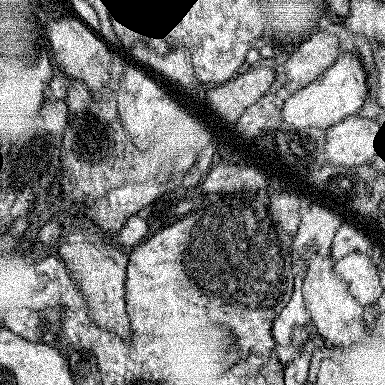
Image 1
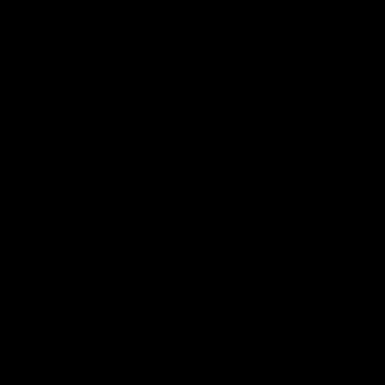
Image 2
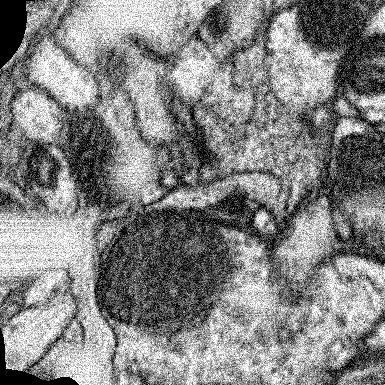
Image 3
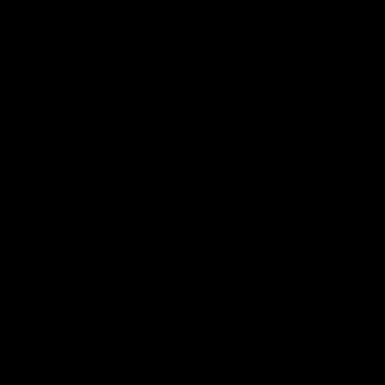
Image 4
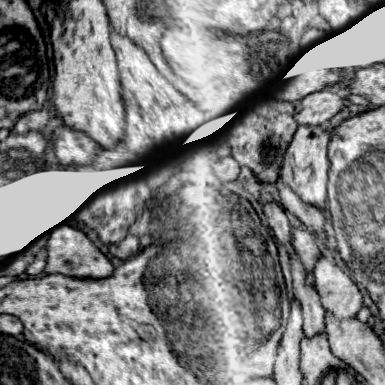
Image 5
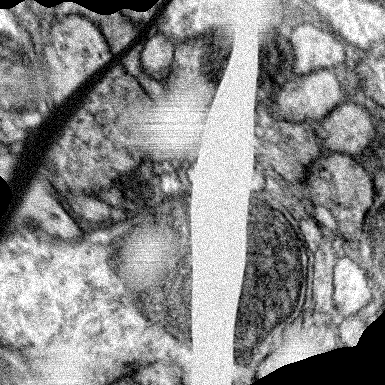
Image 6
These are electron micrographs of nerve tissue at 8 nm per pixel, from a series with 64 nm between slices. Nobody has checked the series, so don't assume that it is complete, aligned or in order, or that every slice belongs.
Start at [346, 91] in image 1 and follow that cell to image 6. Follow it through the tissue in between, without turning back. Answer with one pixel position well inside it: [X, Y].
[307, 99]

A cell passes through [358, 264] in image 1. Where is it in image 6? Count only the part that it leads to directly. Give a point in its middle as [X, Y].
[349, 289]

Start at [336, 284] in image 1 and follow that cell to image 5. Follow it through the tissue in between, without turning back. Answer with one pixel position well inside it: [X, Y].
[355, 343]

